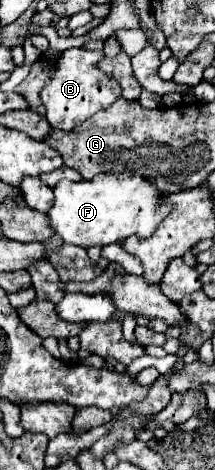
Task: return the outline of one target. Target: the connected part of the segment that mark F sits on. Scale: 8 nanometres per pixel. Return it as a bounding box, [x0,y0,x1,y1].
[48,174,172,248]

